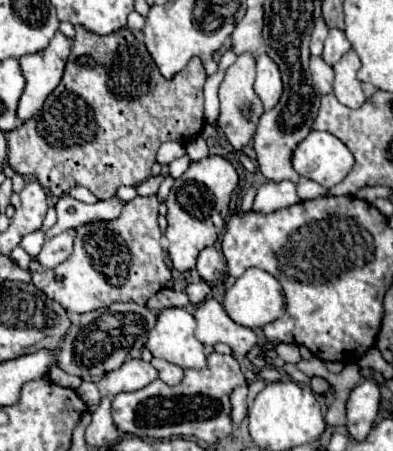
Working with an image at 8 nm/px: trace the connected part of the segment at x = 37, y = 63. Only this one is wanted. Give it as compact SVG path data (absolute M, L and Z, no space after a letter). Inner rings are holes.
M57 30L45 50L19 58L21 72L27 82L17 108L21 120L31 118L43 106L45 98L61 82L69 54L71 54L71 40Z

